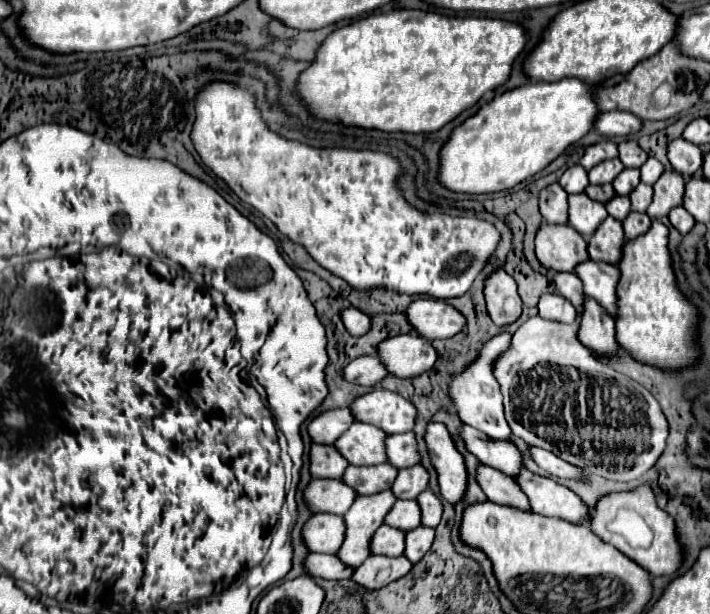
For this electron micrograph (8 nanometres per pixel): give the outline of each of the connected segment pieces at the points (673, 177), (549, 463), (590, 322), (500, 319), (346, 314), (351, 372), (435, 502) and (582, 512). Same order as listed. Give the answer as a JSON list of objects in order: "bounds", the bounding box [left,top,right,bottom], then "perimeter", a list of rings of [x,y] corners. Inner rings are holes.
[{"bounds":[647,171,685,219],"perimeter":[[[665,171],[661,175],[661,179],[653,185],[655,189],[655,197],[651,203],[651,209],[647,211],[647,215],[651,219],[669,215],[669,211],[673,207],[683,205],[683,195],[685,195],[685,179],[675,173],[675,171]]]},{"bounds":[533,447,583,479],"perimeter":[[[533,447],[533,459],[535,463],[545,469],[549,475],[553,477],[563,477],[563,479],[583,479],[583,469],[575,467],[575,465],[569,465],[567,461],[559,459],[555,453],[549,453],[549,451],[543,451],[539,447]]]},{"bounds":[581,297,619,359],"perimeter":[[[587,297],[587,305],[581,317],[581,341],[599,353],[603,359],[617,359],[619,357],[619,343],[615,339],[615,321],[599,309],[595,301]]]},{"bounds":[483,269,523,327],"perimeter":[[[503,269],[493,273],[485,281],[483,293],[485,293],[489,317],[497,327],[511,325],[521,317],[523,305],[521,305],[521,297],[517,295],[517,283]]]},{"bounds":[343,307,371,335],"perimeter":[[[349,307],[343,311],[343,323],[347,325],[347,331],[353,333],[353,335],[365,335],[371,331],[371,319],[369,315],[365,315],[363,311],[355,309],[355,307]]]},{"bounds":[345,355,387,387],"perimeter":[[[363,355],[345,369],[345,379],[363,387],[373,387],[381,379],[387,377],[387,369],[383,369],[383,361],[379,355]]]},{"bounds":[419,489,443,527],"perimeter":[[[431,489],[423,491],[419,497],[419,507],[423,511],[423,525],[427,527],[437,527],[439,521],[441,521],[441,515],[443,515],[443,503],[441,503],[441,497],[435,495]]]},{"bounds":[515,469,591,523],"perimeter":[[[521,469],[519,477],[515,477],[519,487],[529,497],[531,509],[543,517],[557,517],[569,523],[587,523],[591,517],[591,507],[581,501],[569,487],[555,483],[549,477],[541,477],[531,473],[529,469]]]}]

